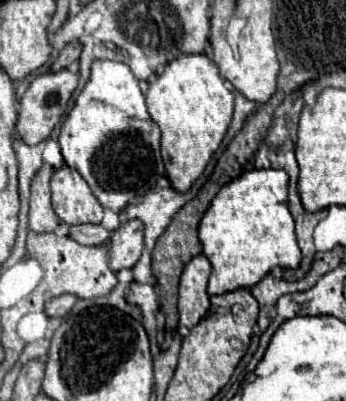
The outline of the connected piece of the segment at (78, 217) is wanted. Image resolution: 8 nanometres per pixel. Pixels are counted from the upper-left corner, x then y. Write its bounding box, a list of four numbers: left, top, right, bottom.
[50,164,102,224]

